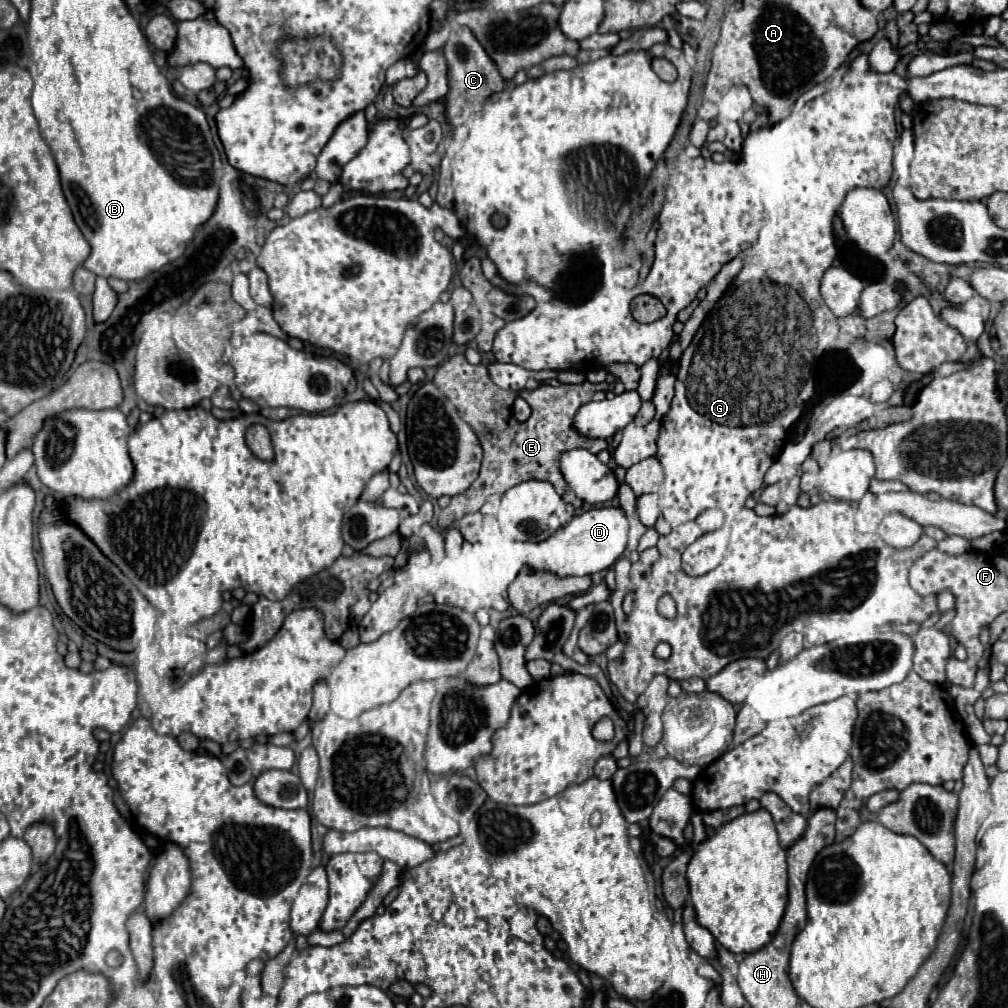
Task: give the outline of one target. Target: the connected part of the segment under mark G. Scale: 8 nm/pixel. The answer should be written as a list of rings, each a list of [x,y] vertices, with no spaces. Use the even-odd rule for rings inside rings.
[[[860,55],[848,69],[846,77],[842,79],[842,83],[838,87],[834,87],[832,91],[816,97],[804,111],[792,115],[792,121],[788,125],[788,119],[782,121],[780,125],[768,125],[760,131],[752,131],[742,147],[740,159],[736,161],[738,167],[742,169],[742,179],[746,179],[746,185],[752,183],[754,189],[760,195],[760,201],[764,203],[764,223],[761,228],[757,241],[752,247],[752,251],[756,255],[748,255],[746,257],[746,265],[742,269],[742,273],[732,281],[732,285],[728,287],[728,291],[722,295],[722,299],[714,305],[712,313],[708,315],[706,323],[708,325],[700,325],[700,329],[696,331],[692,343],[688,345],[688,349],[682,353],[680,361],[678,361],[678,369],[676,369],[676,395],[672,399],[670,411],[662,417],[660,421],[660,429],[658,429],[658,451],[656,457],[664,469],[664,483],[658,491],[658,507],[662,511],[662,517],[666,521],[670,521],[672,525],[680,525],[686,521],[696,519],[696,515],[700,515],[704,509],[722,509],[724,513],[730,513],[732,509],[738,511],[744,507],[744,501],[762,487],[764,483],[764,473],[768,471],[768,467],[774,463],[776,455],[782,451],[784,447],[784,439],[786,439],[786,431],[788,427],[802,415],[804,411],[804,403],[806,399],[796,399],[802,385],[798,385],[798,379],[802,375],[802,367],[798,367],[798,363],[786,363],[786,359],[806,351],[812,357],[820,357],[824,351],[830,349],[832,341],[838,337],[838,323],[834,313],[822,303],[820,297],[820,279],[826,271],[826,267],[832,267],[832,261],[836,259],[836,245],[834,245],[834,235],[832,235],[832,221],[834,215],[846,195],[846,191],[854,189],[854,187],[872,187],[872,189],[882,189],[890,183],[892,179],[892,160],[894,141],[898,138],[896,129],[896,121],[894,110],[899,103],[900,95],[906,91],[906,79],[902,79],[896,73],[872,73],[868,69],[868,59],[866,55]]]

